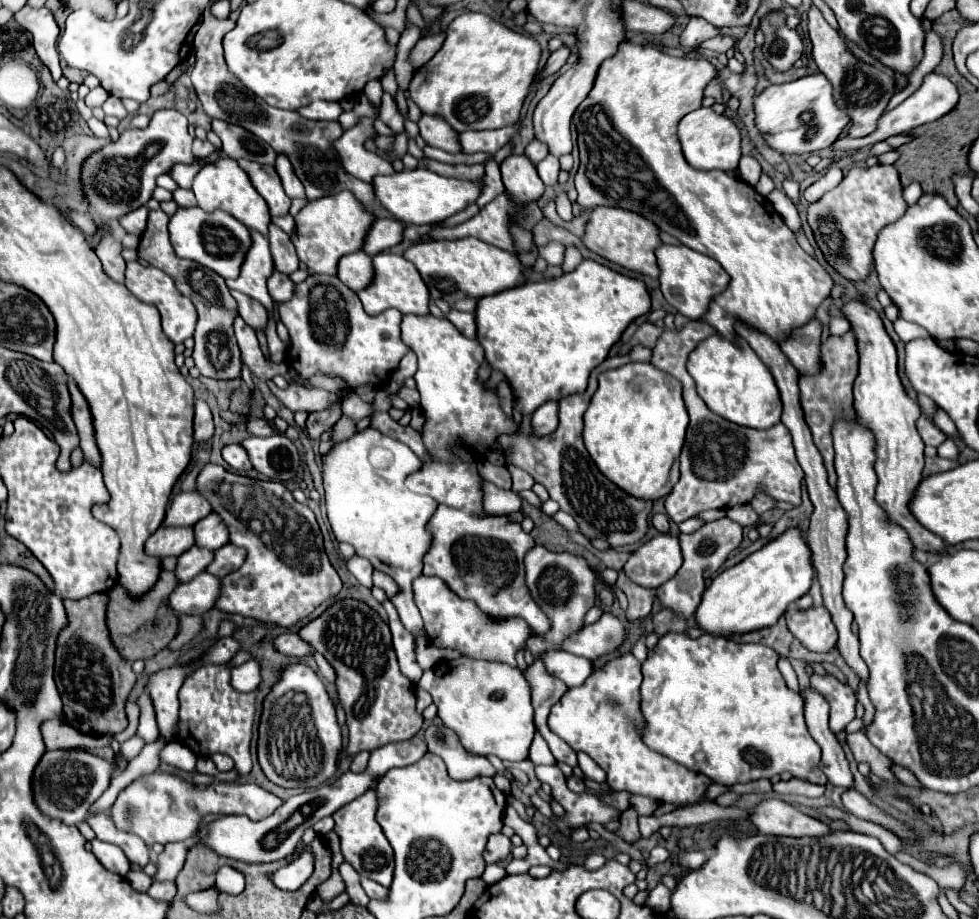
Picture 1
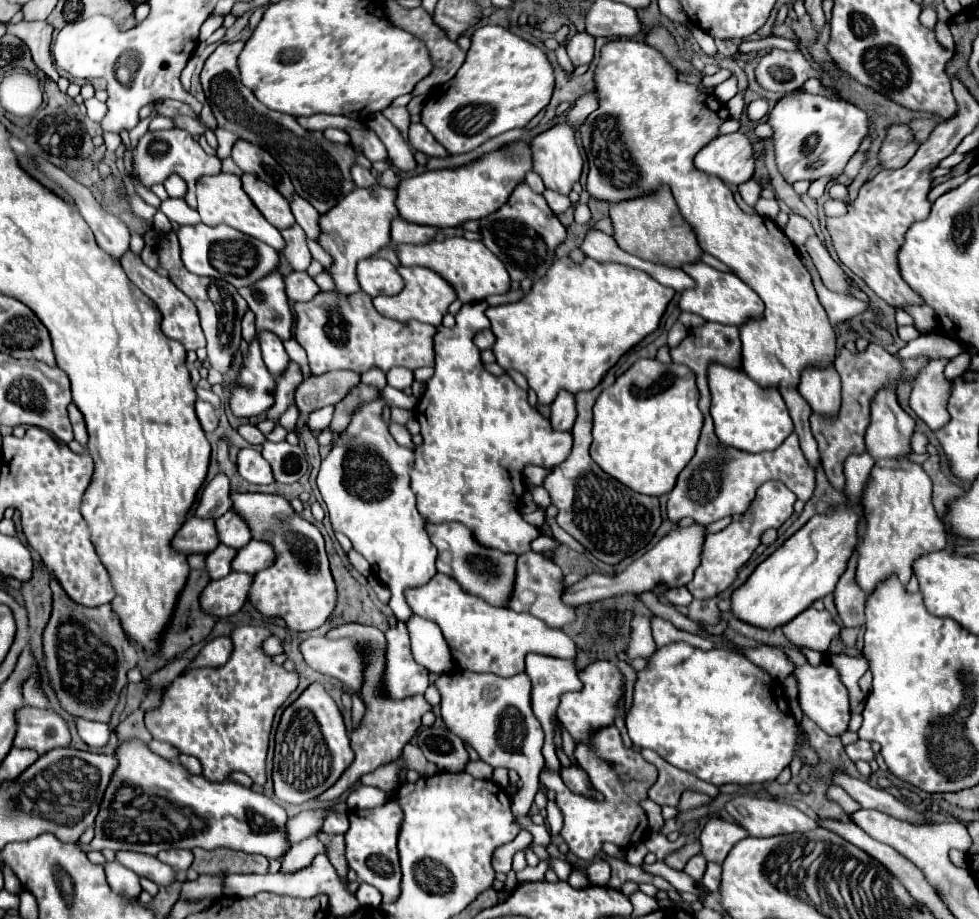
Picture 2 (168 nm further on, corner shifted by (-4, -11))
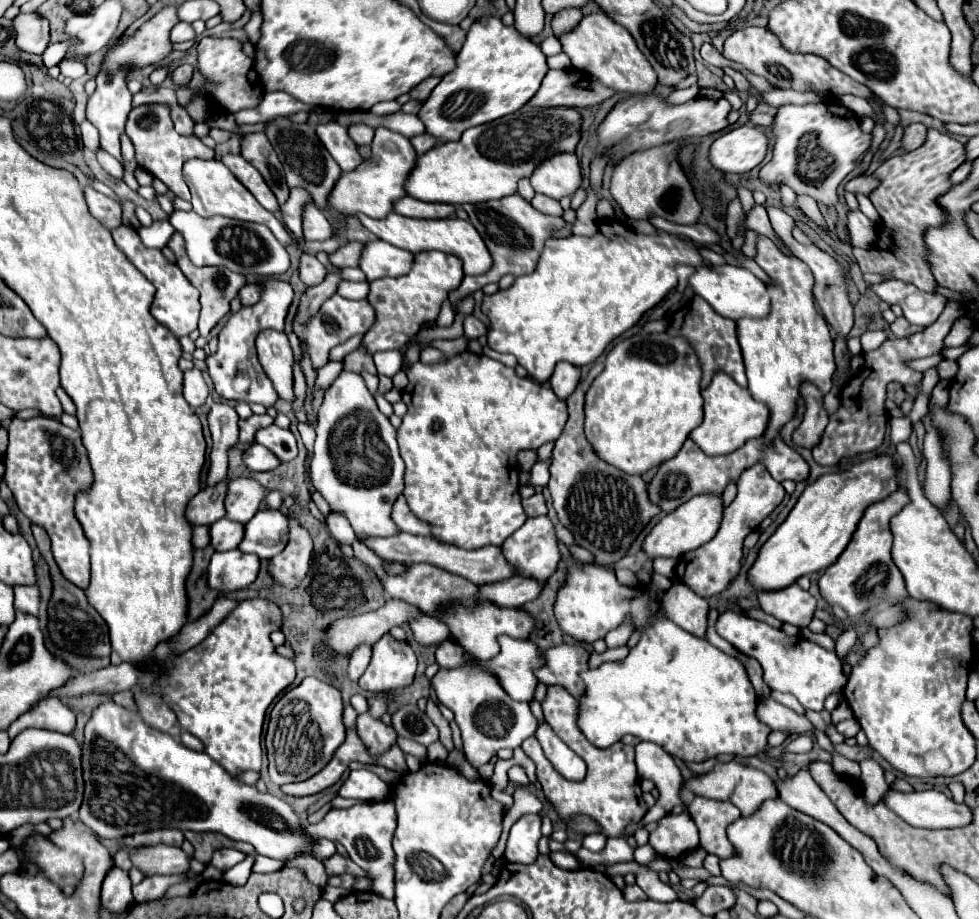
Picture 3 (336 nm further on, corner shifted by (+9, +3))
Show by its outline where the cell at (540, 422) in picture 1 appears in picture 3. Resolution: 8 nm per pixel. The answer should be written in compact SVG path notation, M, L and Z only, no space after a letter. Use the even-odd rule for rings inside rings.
M559 362L555 366L555 372L549 380L553 392L559 396L559 398L567 398L569 394L573 394L573 390L577 388L579 384L579 378L581 378L581 368L575 366L575 364L569 364L569 362Z

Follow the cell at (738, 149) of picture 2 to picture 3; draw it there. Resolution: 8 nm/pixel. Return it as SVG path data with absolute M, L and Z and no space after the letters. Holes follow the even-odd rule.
M741 126L721 138L711 146L711 164L721 172L751 172L757 168L767 154L769 138L759 126Z

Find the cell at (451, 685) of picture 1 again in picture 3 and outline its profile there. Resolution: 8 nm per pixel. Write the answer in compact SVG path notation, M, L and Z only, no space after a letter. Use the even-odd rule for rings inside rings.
M461 666L453 670L439 670L431 678L435 696L455 714L455 722L461 730L465 758L471 766L479 768L489 762L501 748L517 748L521 742L535 734L537 718L531 714L527 702L515 702L507 696L497 680L483 672L479 666Z

